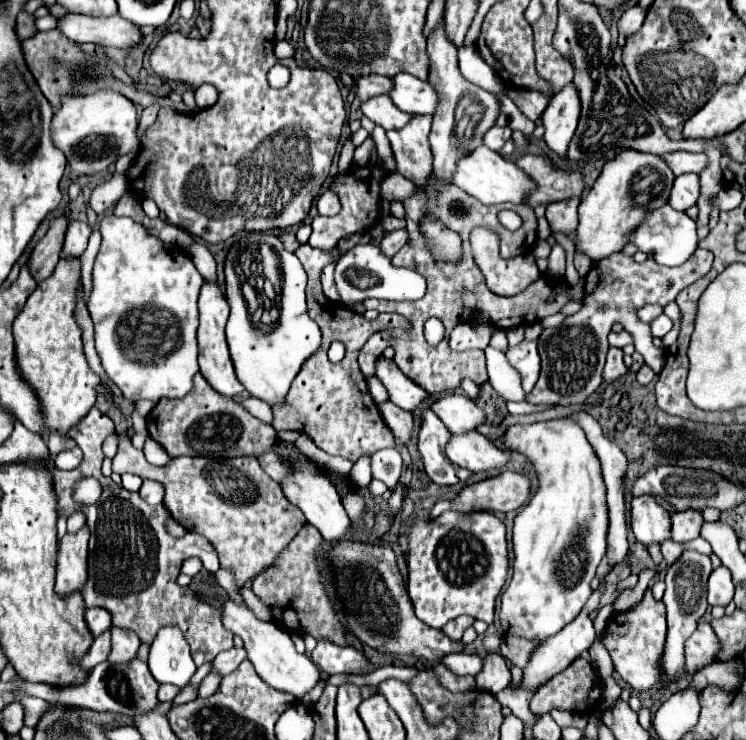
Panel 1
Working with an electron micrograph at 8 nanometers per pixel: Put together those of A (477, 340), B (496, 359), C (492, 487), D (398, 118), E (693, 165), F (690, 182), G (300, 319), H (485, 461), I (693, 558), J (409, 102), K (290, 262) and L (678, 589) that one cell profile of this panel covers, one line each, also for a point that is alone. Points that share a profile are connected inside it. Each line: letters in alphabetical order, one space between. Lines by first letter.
A
B
C
D
E
F
G K
H
I L
J

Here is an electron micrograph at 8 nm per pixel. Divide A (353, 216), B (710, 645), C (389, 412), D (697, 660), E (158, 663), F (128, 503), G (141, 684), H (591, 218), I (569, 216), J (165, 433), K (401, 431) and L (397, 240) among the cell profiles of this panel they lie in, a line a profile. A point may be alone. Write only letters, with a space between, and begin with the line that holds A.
A
B D
C K
E
F
G
H
I
J
L

